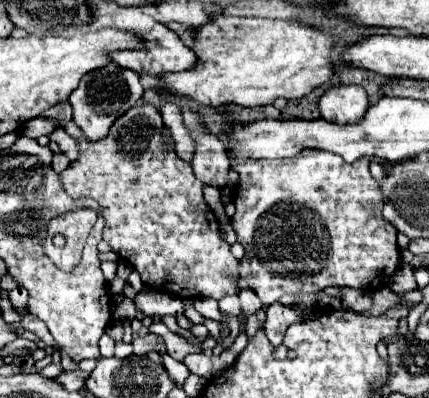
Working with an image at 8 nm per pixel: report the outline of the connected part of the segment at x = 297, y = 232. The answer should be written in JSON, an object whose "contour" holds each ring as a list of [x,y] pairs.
{"contour":[[[302,150],[298,156],[292,158],[284,158],[284,160],[252,160],[252,162],[236,162],[232,160],[232,170],[236,170],[240,174],[240,182],[236,186],[236,214],[232,216],[232,228],[238,236],[238,242],[244,246],[246,254],[240,260],[238,272],[236,272],[236,284],[238,290],[250,288],[256,292],[256,296],[260,298],[260,302],[264,306],[270,306],[274,302],[278,302],[280,296],[284,294],[292,294],[292,292],[320,292],[328,286],[348,286],[348,288],[356,288],[356,290],[378,290],[382,286],[386,286],[392,278],[392,274],[398,270],[400,266],[400,248],[396,244],[396,228],[382,220],[380,216],[380,208],[382,208],[382,196],[380,196],[380,186],[378,182],[370,176],[368,170],[368,162],[370,158],[360,158],[352,164],[344,162],[342,158],[338,158],[336,154],[330,152],[322,152],[322,150]]]}

